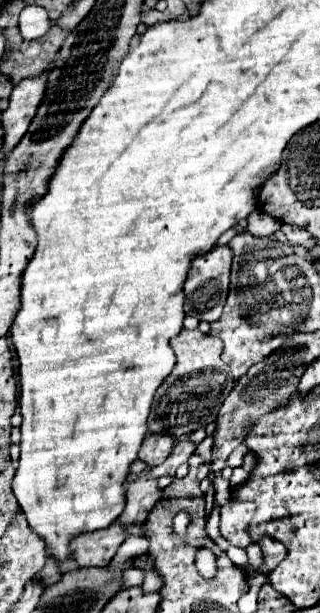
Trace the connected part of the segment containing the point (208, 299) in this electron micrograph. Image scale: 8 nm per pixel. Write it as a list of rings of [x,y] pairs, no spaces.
[[[215,246],[207,254],[197,256],[191,262],[189,276],[185,280],[185,314],[195,316],[197,320],[215,322],[223,312],[223,304],[227,300],[230,286],[231,248],[229,246]]]

